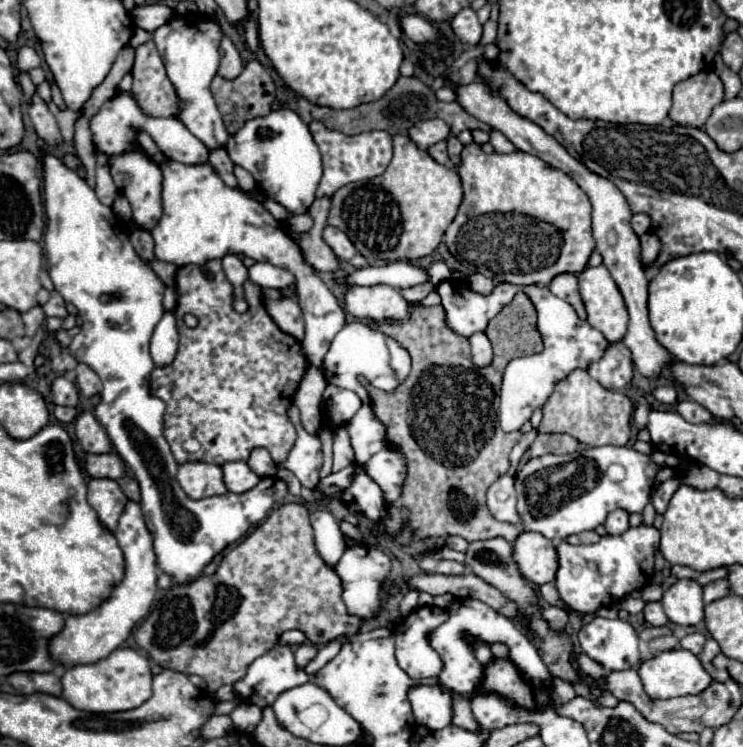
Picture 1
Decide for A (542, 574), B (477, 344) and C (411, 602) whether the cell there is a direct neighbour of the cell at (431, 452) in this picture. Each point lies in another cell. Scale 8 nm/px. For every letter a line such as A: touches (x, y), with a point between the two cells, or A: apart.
A: touches (517, 536)
B: touches (471, 355)
C: apart

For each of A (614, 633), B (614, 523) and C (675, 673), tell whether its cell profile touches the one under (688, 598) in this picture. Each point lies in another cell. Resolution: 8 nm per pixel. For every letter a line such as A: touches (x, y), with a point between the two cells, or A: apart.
A: apart
B: apart
C: apart

